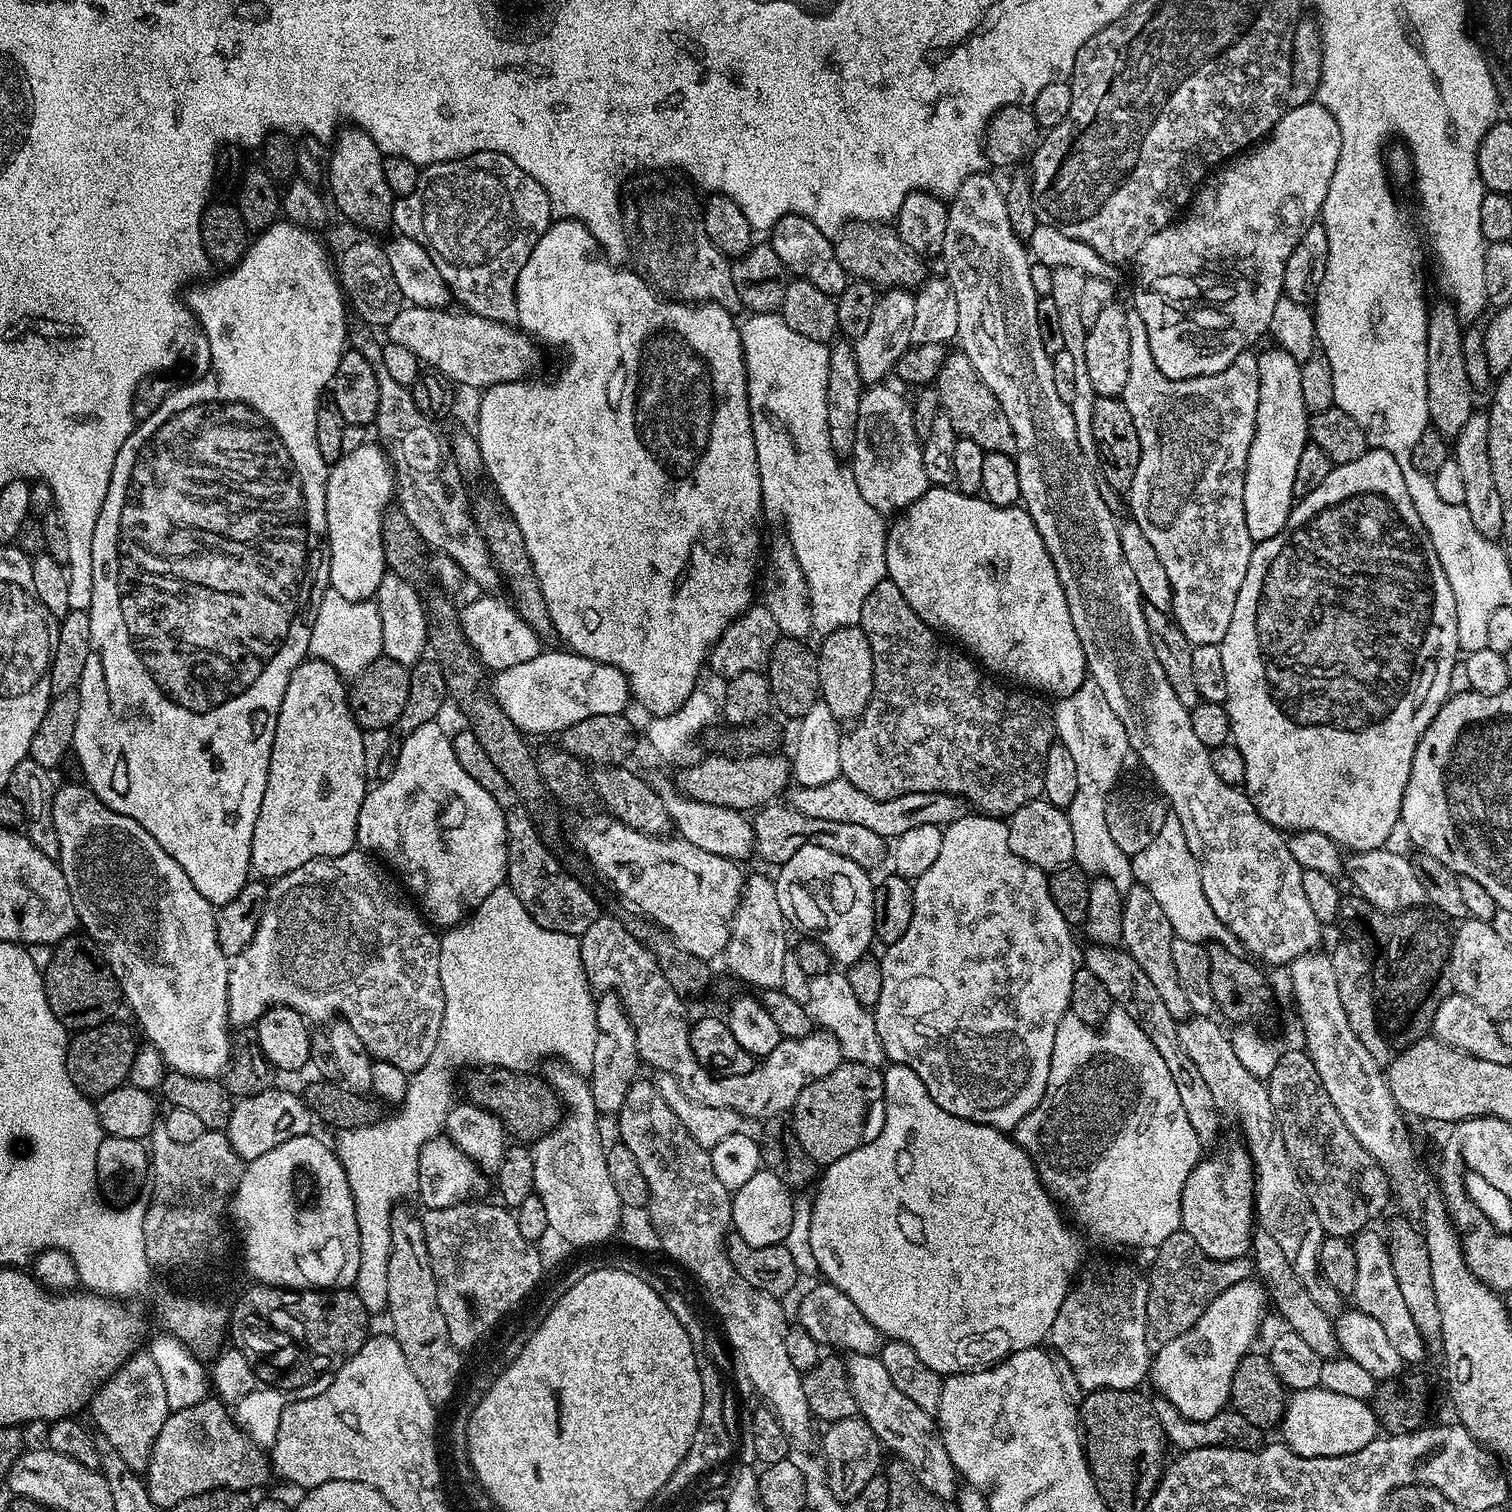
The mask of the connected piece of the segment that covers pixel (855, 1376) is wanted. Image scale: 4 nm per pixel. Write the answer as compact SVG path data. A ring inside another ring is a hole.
M852 1354L847 1357L846 1363L859 1415L870 1426L870 1430L874 1430L881 1445L897 1452L900 1455L897 1457L912 1469L930 1494L939 1500L951 1501L958 1492L958 1473L954 1462L950 1462L950 1454L946 1454L946 1446L935 1419L926 1410L914 1406L914 1402L910 1402L910 1398L906 1398L906 1394L894 1386L894 1378L890 1378L886 1366L882 1366L879 1355Z

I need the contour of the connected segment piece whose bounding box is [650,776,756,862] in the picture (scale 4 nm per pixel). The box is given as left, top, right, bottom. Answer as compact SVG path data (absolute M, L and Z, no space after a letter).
M664 776L651 777L653 790L666 806L672 819L672 827L678 833L679 839L698 846L698 850L706 850L710 854L718 854L727 860L744 862L753 855L756 839L752 829L752 820L747 815L733 808L710 806L710 802L694 802L680 795L675 783Z

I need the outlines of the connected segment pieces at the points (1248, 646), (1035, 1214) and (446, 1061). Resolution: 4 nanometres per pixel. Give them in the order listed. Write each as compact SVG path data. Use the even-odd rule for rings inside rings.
M1372 448L1354 462L1335 465L1326 482L1314 486L1310 494L1295 501L1286 526L1282 526L1274 538L1261 540L1253 547L1246 578L1242 578L1242 590L1238 590L1238 602L1234 602L1230 630L1226 630L1226 638L1222 638L1219 646L1226 673L1223 705L1230 714L1231 743L1236 744L1238 750L1242 750L1242 758L1246 758L1243 787L1258 814L1262 814L1266 822L1289 833L1311 828L1318 830L1318 834L1326 834L1326 838L1344 850L1365 852L1385 847L1392 831L1400 824L1402 794L1406 794L1414 750L1453 691L1452 671L1455 668L1457 671L1461 655L1454 590L1450 590L1450 582L1446 582L1446 570L1442 570L1442 562L1438 562L1438 554L1434 554L1434 542L1430 542L1430 534L1426 534L1422 518L1418 518L1418 510L1414 510L1414 502L1410 502L1410 494L1406 494L1402 466L1394 462L1394 454Z
M889 1063L883 1069L883 1074L884 1125L880 1133L872 1141L869 1139L862 1142L850 1150L850 1154L838 1158L838 1162L827 1165L819 1173L815 1185L817 1188L812 1196L810 1214L810 1250L814 1254L819 1275L827 1283L838 1286L838 1290L842 1290L842 1294L846 1294L846 1298L850 1298L850 1302L854 1302L854 1306L866 1314L866 1318L870 1318L881 1337L906 1342L906 1346L910 1346L910 1350L914 1350L914 1354L918 1354L918 1358L922 1358L922 1362L926 1362L926 1366L930 1366L930 1370L942 1378L957 1376L959 1372L975 1372L1007 1360L1014 1352L1043 1345L1049 1339L1054 1318L1058 1318L1058 1306L1062 1306L1069 1288L1085 1263L1080 1240L1068 1229L1069 1221L1042 1186L1028 1155L1016 1145L1009 1133L963 1120L942 1110L930 1098L930 1092L926 1086L922 1086L918 1074L914 1074L908 1066Z
M501 886L498 890L494 890L494 894L490 894L490 898L486 898L486 902L482 902L482 906L476 909L467 920L457 924L454 928L447 929L440 936L440 973L442 974L442 990L444 991L444 1013L442 1014L442 1030L438 1038L438 1046L434 1046L434 1054L430 1054L430 1062L426 1062L426 1066L422 1066L422 1070L409 1075L408 1093L402 1107L397 1111L401 1112L393 1120L381 1118L375 1124L367 1124L361 1128L341 1128L336 1134L336 1144L334 1143L334 1151L340 1159L340 1165L346 1170L346 1178L350 1182L350 1190L354 1198L354 1214L358 1218L360 1257L358 1258L358 1274L356 1275L354 1291L358 1294L358 1298L362 1298L362 1306L366 1306L369 1314L376 1314L376 1312L383 1313L388 1307L386 1269L390 1267L390 1246L392 1245L390 1224L392 1222L392 1213L396 1211L401 1202L408 1202L404 1200L410 1199L411 1196L413 1199L419 1193L418 1176L420 1174L422 1148L426 1146L426 1142L430 1142L440 1133L444 1132L444 1123L448 1117L448 1111L452 1109L453 1104L457 1103L458 1100L456 1088L452 1085L452 1079L455 1078L456 1071L464 1067L464 1069L467 1069L469 1066L473 1069L510 1068L513 1070L524 1070L532 1066L528 1064L536 1064L539 1060L544 1060L543 1062L553 1060L562 1064L568 1064L577 1074L587 1077L594 1066L594 1042L598 1038L598 1026L596 1025L596 1006L598 1000L595 995L592 997L594 988L593 985L588 983L588 976L584 972L584 963L580 953L580 937L562 934L561 932L551 932L542 926L538 926L538 922L534 922L534 918L530 918L526 906L522 906L522 902L518 902L518 894L514 894L512 888Z

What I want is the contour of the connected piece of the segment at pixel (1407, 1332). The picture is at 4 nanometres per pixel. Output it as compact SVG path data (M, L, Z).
M1373 1230L1356 1233L1352 1240L1352 1249L1356 1255L1356 1277L1352 1287L1351 1299L1356 1299L1355 1307L1364 1312L1374 1322L1386 1330L1386 1338L1390 1338L1390 1346L1398 1350L1398 1354L1409 1365L1416 1364L1424 1356L1426 1341L1420 1337L1418 1326L1410 1318L1410 1310L1406 1310L1406 1302L1402 1302L1402 1290L1398 1290L1398 1282L1392 1269L1392 1255L1388 1252L1385 1237Z

